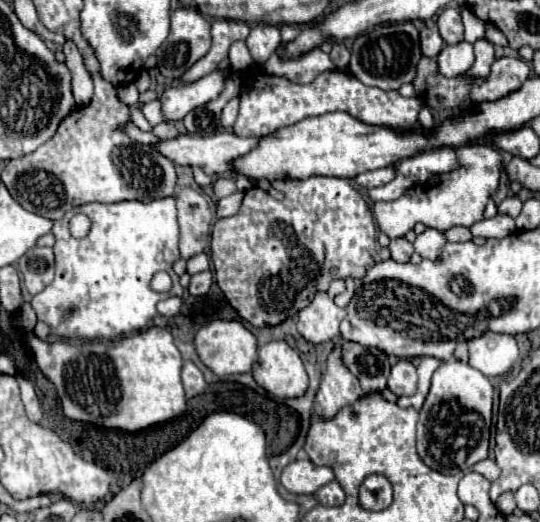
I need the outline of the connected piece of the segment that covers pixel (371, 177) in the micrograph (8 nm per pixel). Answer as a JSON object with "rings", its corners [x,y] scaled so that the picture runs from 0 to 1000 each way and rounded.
{"rings":[[[720,316],[720,320],[709,320],[709,324],[694,324],[669,331],[657,339],[661,354],[676,358],[676,362],[691,362],[691,358],[706,358],[713,351],[720,351],[728,339],[731,339],[731,324],[735,316]]]}

